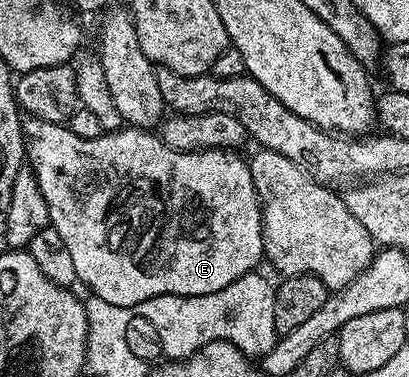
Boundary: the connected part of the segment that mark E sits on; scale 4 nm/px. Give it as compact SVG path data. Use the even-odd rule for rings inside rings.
M28 117L23 122L23 132L25 162L35 174L37 184L41 186L41 196L45 196L50 225L54 226L61 240L65 240L65 248L69 248L69 257L73 259L76 279L80 283L84 282L94 297L119 307L139 308L139 305L147 304L151 298L205 296L209 292L221 292L221 288L233 284L233 280L241 276L252 273L258 267L255 265L259 261L261 263L264 261L261 194L251 174L248 159L242 158L234 149L175 150L163 143L162 138L143 128L124 128L114 132L104 132L96 138L82 138L67 129L66 125L33 117Z

